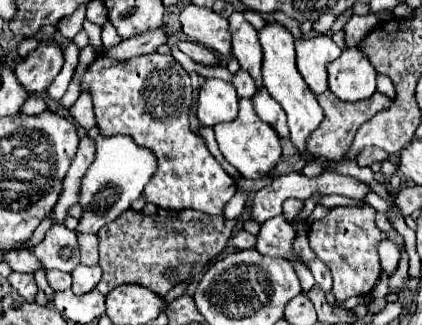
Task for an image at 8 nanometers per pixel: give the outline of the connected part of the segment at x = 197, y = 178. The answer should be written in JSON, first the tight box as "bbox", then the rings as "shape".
{"bbox":[81,53,237,215],"shape":[[[149,53],[127,61],[115,61],[105,55],[97,55],[81,81],[81,89],[91,91],[95,119],[101,129],[101,135],[117,135],[117,133],[129,135],[139,145],[149,147],[157,155],[159,171],[151,177],[151,181],[143,191],[149,203],[155,203],[157,207],[165,207],[165,209],[175,209],[175,211],[195,209],[207,215],[221,215],[223,205],[235,195],[237,185],[235,179],[229,177],[221,167],[221,163],[209,153],[203,137],[191,131],[189,107],[185,105],[185,101],[191,101],[191,79],[189,73],[171,55]]]}

